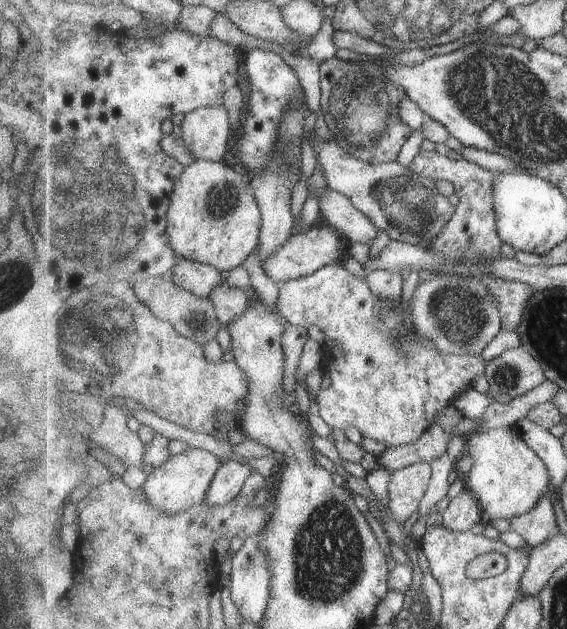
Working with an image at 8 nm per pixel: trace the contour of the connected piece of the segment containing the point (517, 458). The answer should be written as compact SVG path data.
M516 427L485 428L474 432L465 441L468 455L473 459L468 475L464 476L467 489L478 498L488 518L510 519L524 515L536 507L547 493L551 477L544 460L523 440Z

